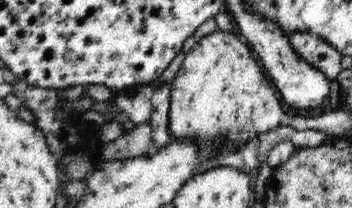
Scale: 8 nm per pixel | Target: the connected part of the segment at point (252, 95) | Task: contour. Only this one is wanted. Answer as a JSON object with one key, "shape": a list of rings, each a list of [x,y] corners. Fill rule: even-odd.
{"shape":[[[220,28],[203,36],[194,46],[184,53],[185,58],[179,67],[179,71],[171,81],[170,91],[170,127],[171,138],[185,139],[185,137],[196,138],[198,142],[206,140],[219,140],[226,138],[230,140],[228,149],[224,153],[236,152],[242,149],[241,145],[260,133],[282,127],[282,121],[286,114],[280,106],[280,101],[274,95],[272,85],[268,83],[264,75],[263,66],[259,63],[251,46],[244,41],[238,31],[224,31]]]}

